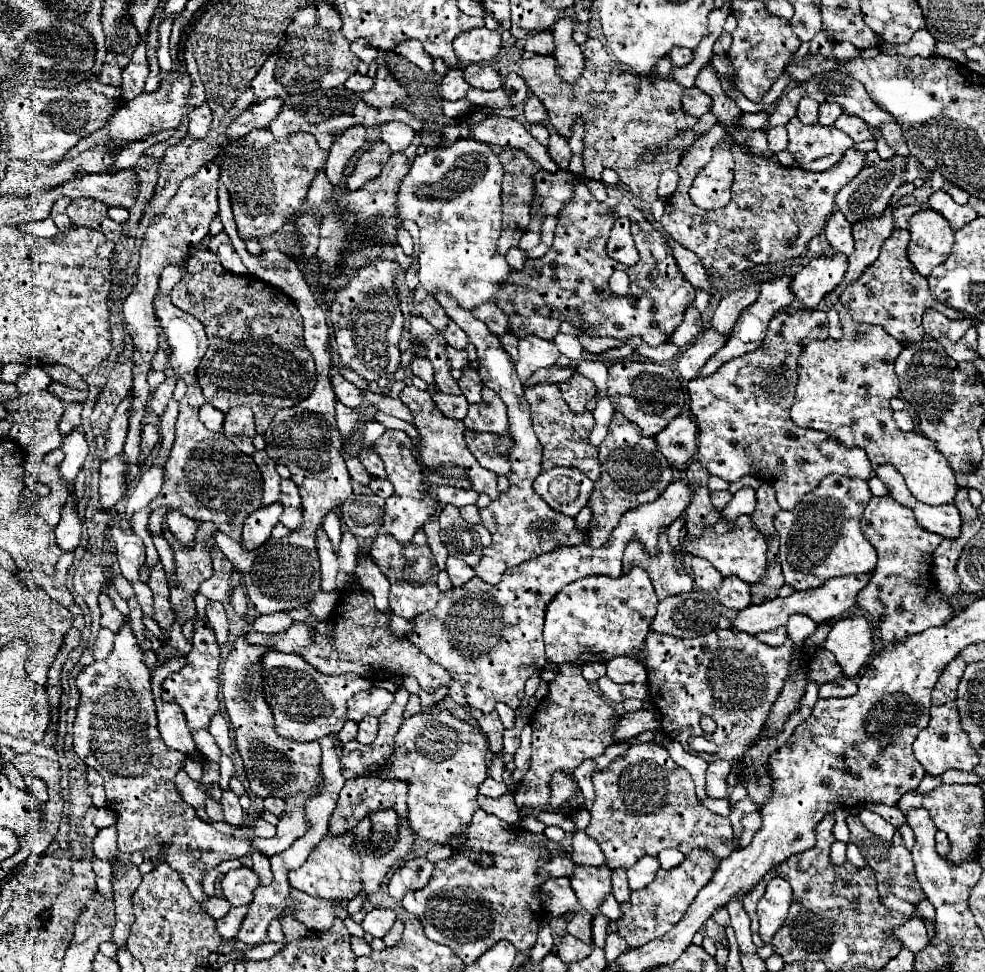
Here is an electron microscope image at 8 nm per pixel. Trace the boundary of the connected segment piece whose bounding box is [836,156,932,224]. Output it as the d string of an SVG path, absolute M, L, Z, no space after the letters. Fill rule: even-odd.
M894 156L892 160L882 160L876 166L866 166L864 170L860 170L860 174L836 194L836 208L848 218L850 224L864 222L870 218L880 218L884 210L892 204L892 194L898 186L906 182L914 182L916 178L928 180L930 176L932 174L928 170L922 170L920 162L914 156L904 156L904 158Z

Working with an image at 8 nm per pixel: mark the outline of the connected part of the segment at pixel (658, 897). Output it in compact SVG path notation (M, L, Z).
M694 850L694 854L686 854L684 862L672 870L658 870L656 878L642 890L632 892L632 898L628 900L628 906L620 904L622 918L608 922L608 934L618 932L628 948L640 948L646 942L664 936L676 922L684 916L688 906L694 902L700 888L704 888L716 870L718 862L712 858L712 854L704 854L704 850Z

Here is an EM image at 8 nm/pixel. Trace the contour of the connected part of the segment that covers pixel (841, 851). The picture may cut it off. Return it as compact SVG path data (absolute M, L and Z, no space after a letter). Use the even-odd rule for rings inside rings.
M834 842L830 858L834 864L844 864L846 862L846 842Z

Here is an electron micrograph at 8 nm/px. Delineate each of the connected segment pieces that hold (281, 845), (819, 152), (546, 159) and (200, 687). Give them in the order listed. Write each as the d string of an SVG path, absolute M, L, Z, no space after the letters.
M306 796L290 798L286 802L286 812L284 812L284 816L280 818L280 822L276 826L276 836L270 838L270 840L254 838L252 846L256 850L260 850L268 858L274 856L274 854L280 854L280 852L288 850L292 846L292 842L296 838L300 838L308 830L306 816L304 816L304 804L306 804L306 800L308 800Z
M796 116L790 118L790 122L786 124L788 128L788 152L794 154L794 160L800 164L800 168L808 170L808 172L822 172L832 168L836 162L840 162L840 158L844 156L844 150L852 148L852 138L848 138L844 132L836 130L834 126L804 126Z
M488 114L488 118L484 118L484 122L480 122L478 126L472 126L470 138L484 142L484 144L500 146L500 148L518 148L518 150L526 152L542 170L546 170L546 172L558 170L556 162L552 162L546 148L542 144L538 144L530 136L530 132L514 118Z
M206 618L194 620L192 650L186 656L186 666L180 672L170 674L162 682L164 702L174 702L184 710L184 716L186 716L190 730L208 728L212 714L216 714L220 710L218 708L218 692L220 692L220 688L218 688L218 662L220 662L220 646L216 642L212 624Z

